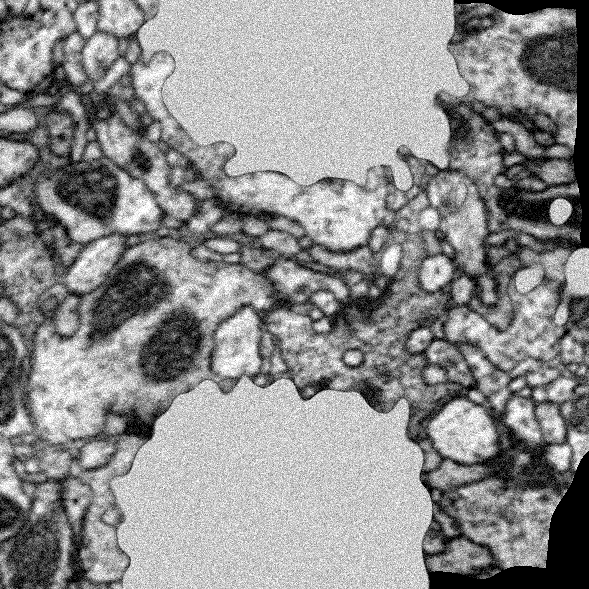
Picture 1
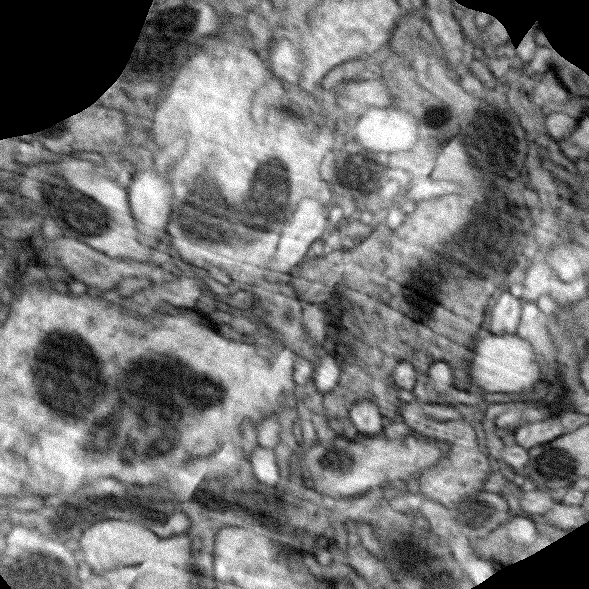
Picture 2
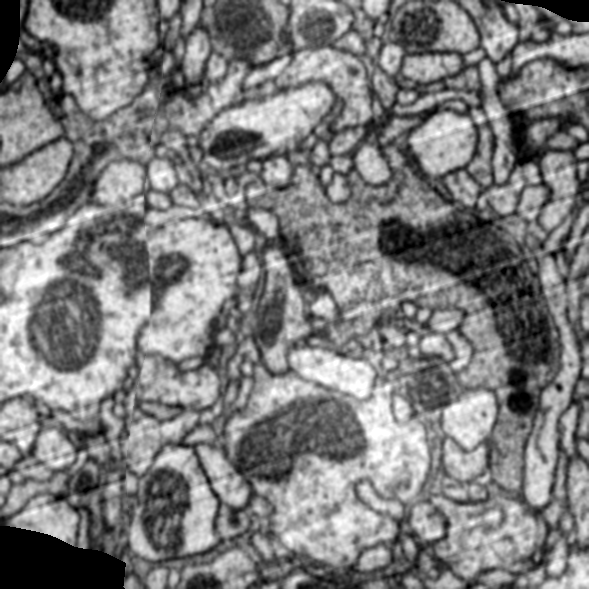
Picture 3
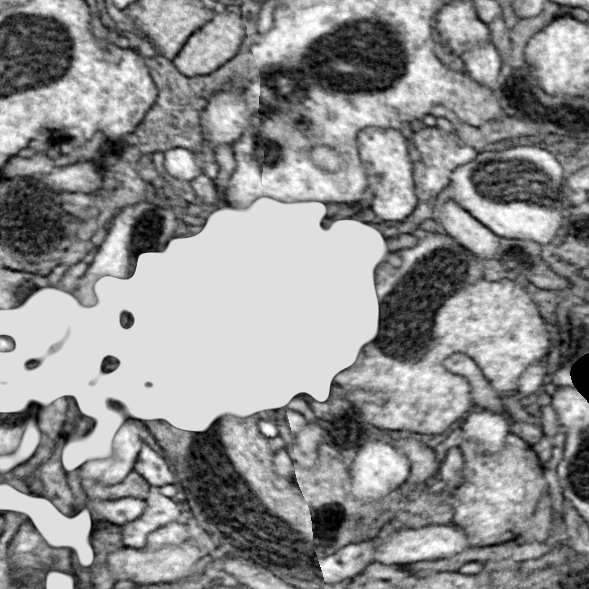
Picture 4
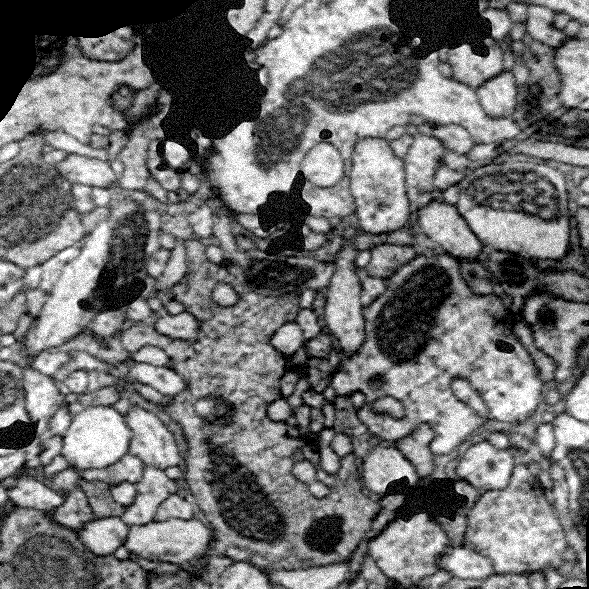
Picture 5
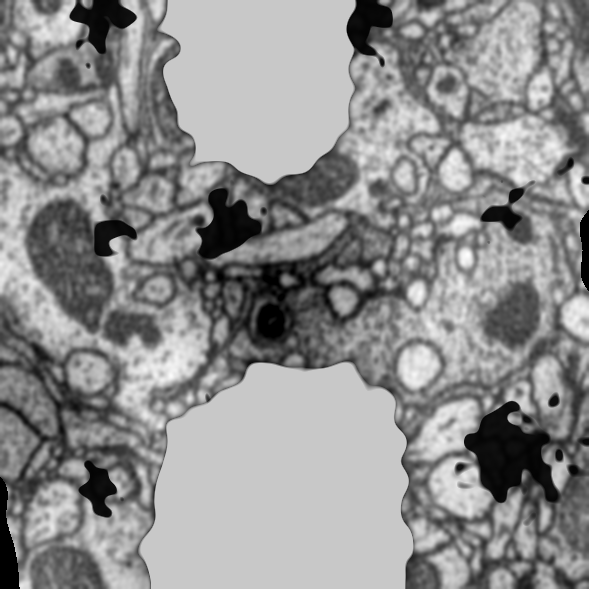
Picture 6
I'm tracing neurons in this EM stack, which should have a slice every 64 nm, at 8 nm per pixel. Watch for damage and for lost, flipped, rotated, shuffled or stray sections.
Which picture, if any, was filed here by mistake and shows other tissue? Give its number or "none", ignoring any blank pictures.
none

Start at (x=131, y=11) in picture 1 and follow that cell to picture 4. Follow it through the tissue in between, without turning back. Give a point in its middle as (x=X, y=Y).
(x=461, y=30)

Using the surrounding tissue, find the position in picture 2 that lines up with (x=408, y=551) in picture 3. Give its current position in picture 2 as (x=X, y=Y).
(x=256, y=37)

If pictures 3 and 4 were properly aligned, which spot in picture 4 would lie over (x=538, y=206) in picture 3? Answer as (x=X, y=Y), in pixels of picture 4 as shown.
(x=167, y=548)

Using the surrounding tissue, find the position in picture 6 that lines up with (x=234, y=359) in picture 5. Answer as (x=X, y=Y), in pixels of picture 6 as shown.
(x=362, y=353)

